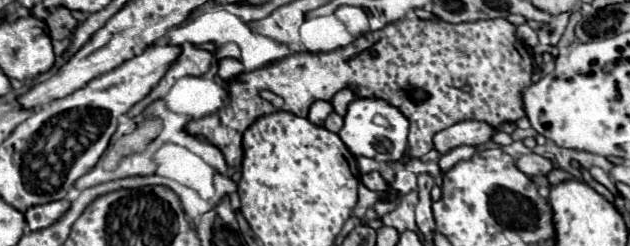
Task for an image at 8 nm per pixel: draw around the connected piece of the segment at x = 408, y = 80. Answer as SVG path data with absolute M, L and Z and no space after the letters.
M441 19L401 21L391 23L381 31L365 33L355 39L355 43L329 53L291 53L269 67L237 75L227 85L227 107L191 121L187 133L205 135L209 143L221 149L229 167L241 169L243 133L255 119L275 111L259 91L271 91L283 97L283 111L307 117L313 101L331 101L337 91L349 87L357 99L373 97L397 107L411 123L411 155L423 157L433 149L435 133L455 123L485 121L499 129L505 121L515 123L521 119L521 89L531 83L533 67L531 47L517 37L517 27L507 19L485 19L457 25Z

